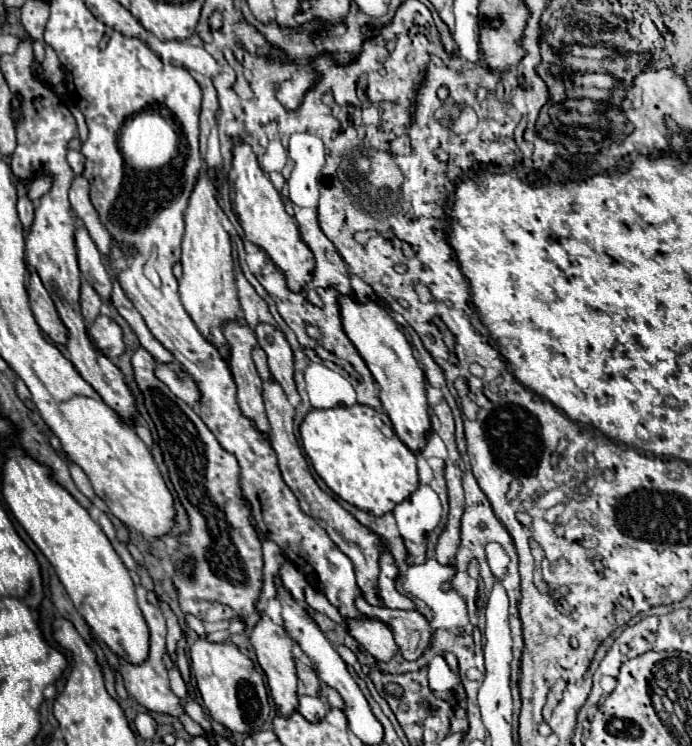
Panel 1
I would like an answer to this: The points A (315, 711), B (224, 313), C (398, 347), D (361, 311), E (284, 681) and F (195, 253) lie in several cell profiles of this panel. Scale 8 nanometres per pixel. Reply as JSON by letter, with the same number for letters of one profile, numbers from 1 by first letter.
{"A":1,"B":2,"C":3,"D":3,"E":4,"F":2}

